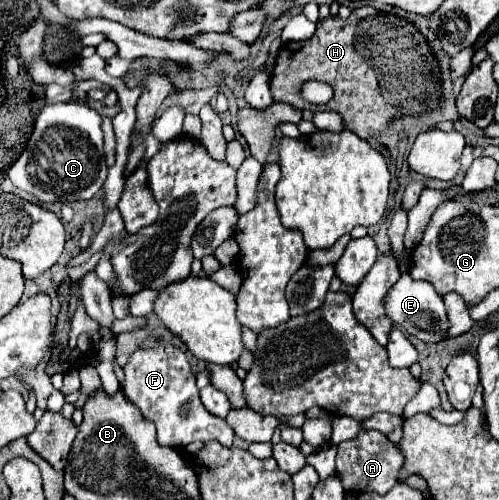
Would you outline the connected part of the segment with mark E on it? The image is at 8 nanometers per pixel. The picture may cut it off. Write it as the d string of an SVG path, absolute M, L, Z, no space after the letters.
M402 273L398 283L390 287L390 293L382 299L382 307L386 307L386 317L390 317L394 327L404 327L404 333L416 335L424 343L438 343L446 339L446 309L442 297L434 291L434 287L426 281L414 281L408 273Z

